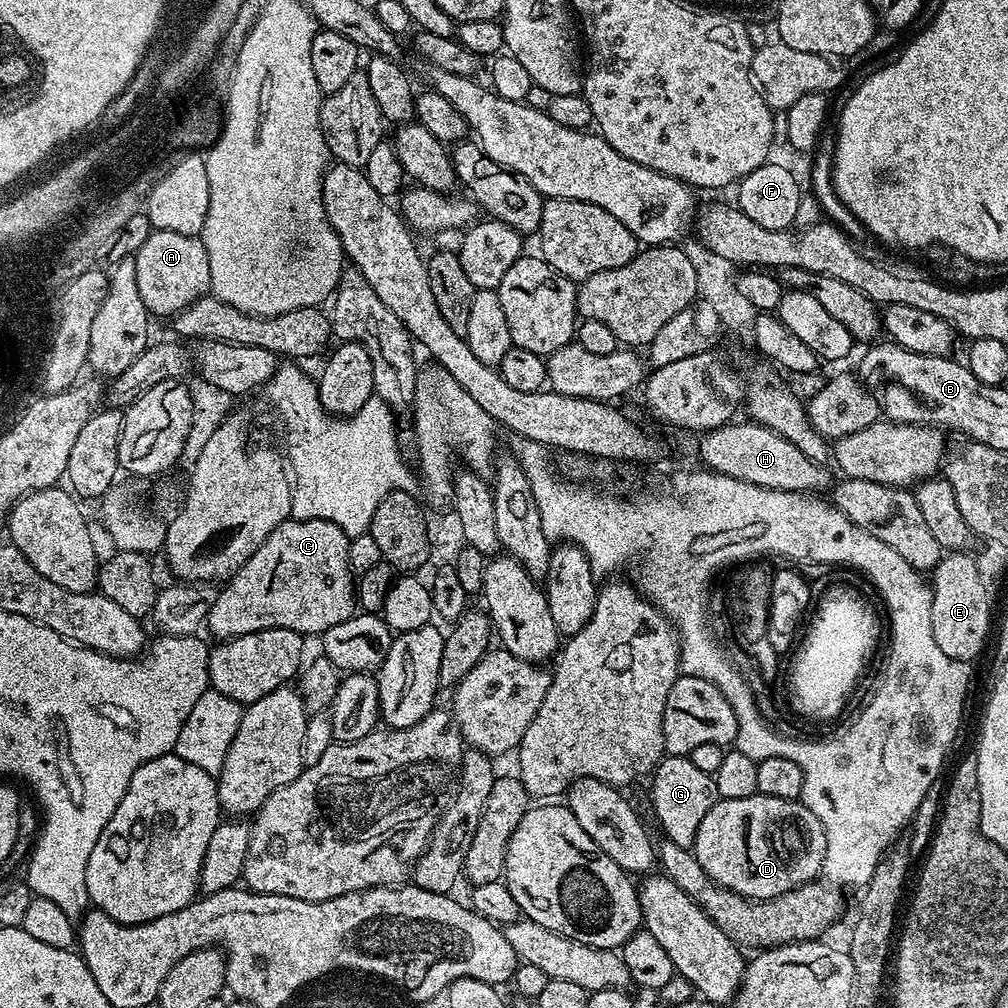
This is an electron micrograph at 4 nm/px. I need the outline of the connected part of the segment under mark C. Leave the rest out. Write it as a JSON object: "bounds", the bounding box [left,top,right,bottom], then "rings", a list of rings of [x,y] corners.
{"bounds":[206,518,358,641],"rings":[[[291,518],[283,520],[272,531],[270,538],[266,538],[266,542],[262,542],[262,546],[258,546],[258,550],[254,550],[246,563],[228,577],[223,587],[217,591],[206,621],[207,631],[212,631],[217,641],[230,640],[242,634],[254,634],[267,628],[285,628],[294,630],[305,638],[316,638],[330,630],[330,626],[346,622],[358,608],[354,571],[348,553],[349,541],[350,537],[338,526],[334,526],[334,522]]]}

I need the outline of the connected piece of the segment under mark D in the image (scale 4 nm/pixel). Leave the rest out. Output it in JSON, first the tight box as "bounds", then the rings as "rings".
{"bounds":[690,794,826,900],"rings":[[[759,794],[750,798],[717,799],[710,814],[702,818],[702,826],[698,826],[698,834],[690,851],[695,854],[698,866],[702,866],[702,870],[718,886],[747,900],[773,900],[804,884],[813,883],[823,873],[826,830],[822,830],[822,822],[818,822],[818,818],[814,818],[814,814],[810,814],[800,800],[770,798]]]}

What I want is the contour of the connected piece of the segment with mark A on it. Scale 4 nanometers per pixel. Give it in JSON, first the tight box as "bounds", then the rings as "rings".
{"bounds":[136,230,212,317],"rings":[[[154,230],[136,251],[136,277],[138,294],[153,317],[176,316],[186,306],[207,297],[212,291],[210,258],[206,258],[204,243],[199,236],[174,234]]]}

